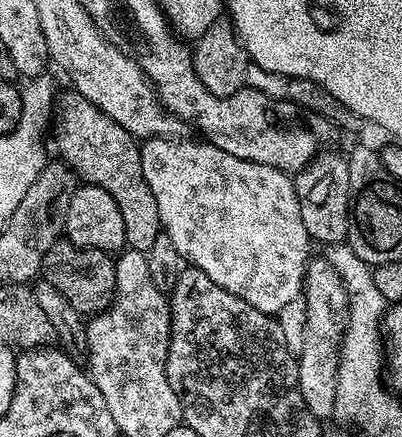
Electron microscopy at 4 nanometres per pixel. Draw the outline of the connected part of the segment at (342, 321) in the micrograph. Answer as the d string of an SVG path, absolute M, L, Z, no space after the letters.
M327 257L309 258L304 276L305 323L301 334L302 353L299 352L299 389L307 408L316 419L326 421L336 410L340 347L344 331L351 319L351 300L341 280Z

